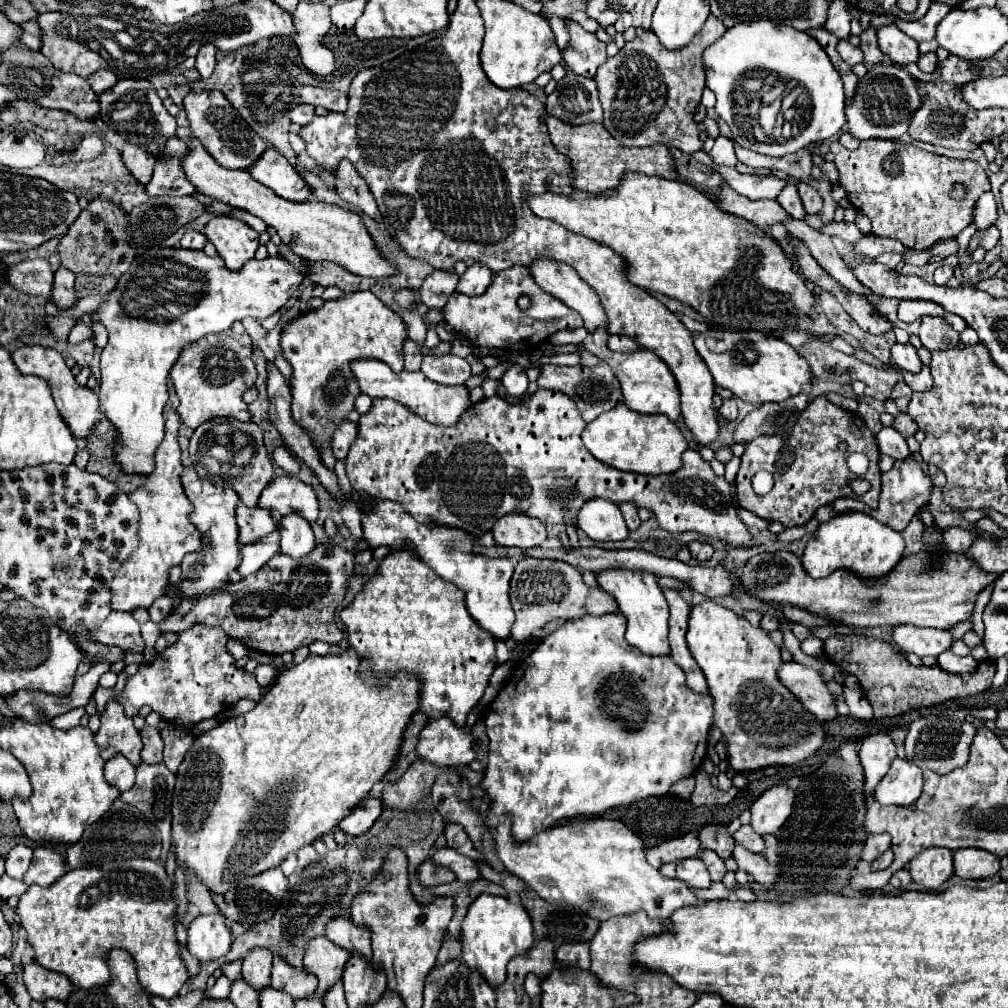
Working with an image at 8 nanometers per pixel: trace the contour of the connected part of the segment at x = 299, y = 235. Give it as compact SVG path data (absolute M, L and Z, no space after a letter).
M196 145L188 151L188 155L182 161L184 173L190 179L190 183L204 195L214 197L216 201L228 203L232 207L244 209L256 217L260 217L268 227L274 227L280 235L280 239L288 245L292 245L294 253L304 259L312 261L334 261L354 275L362 277L388 277L394 273L394 265L384 261L380 253L374 247L372 237L368 235L366 227L362 225L360 217L352 211L346 211L336 205L326 205L320 201L302 201L302 203L290 203L282 197L278 197L274 191L266 189L262 183L254 181L250 173L246 171L234 171L218 165L210 153L206 153L204 147Z

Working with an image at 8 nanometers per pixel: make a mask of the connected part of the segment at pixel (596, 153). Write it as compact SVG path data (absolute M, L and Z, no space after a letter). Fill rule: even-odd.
M546 115L546 127L552 137L554 147L560 153L564 153L566 157L570 157L570 161L576 169L576 179L574 179L576 189L600 195L600 193L606 193L606 191L618 187L618 181L630 171L644 173L644 175L658 175L664 179L678 177L678 171L674 169L674 157L672 157L670 149L662 143L650 145L650 147L624 147L606 131L604 125L598 125L598 123L570 125L570 123L564 123L550 115Z

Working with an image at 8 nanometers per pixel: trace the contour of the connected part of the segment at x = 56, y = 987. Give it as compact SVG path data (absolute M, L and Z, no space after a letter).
M36 961L22 963L22 979L34 1001L46 1001L50 997L66 1001L74 989L66 975L52 973L50 969L38 965Z

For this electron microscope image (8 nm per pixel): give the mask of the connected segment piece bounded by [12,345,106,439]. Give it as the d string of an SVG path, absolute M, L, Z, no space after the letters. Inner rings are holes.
M26 345L26 347L16 349L12 353L12 359L14 359L16 367L24 375L38 375L38 377L44 377L44 379L48 379L52 383L52 393L54 393L58 411L64 417L64 421L70 425L70 429L72 429L72 433L74 433L76 439L88 439L94 433L94 427L106 415L100 409L100 401L98 401L96 391L90 389L90 387L82 387L76 381L72 369L66 365L62 353L58 353L56 349L50 349L50 347L42 347L42 345Z

